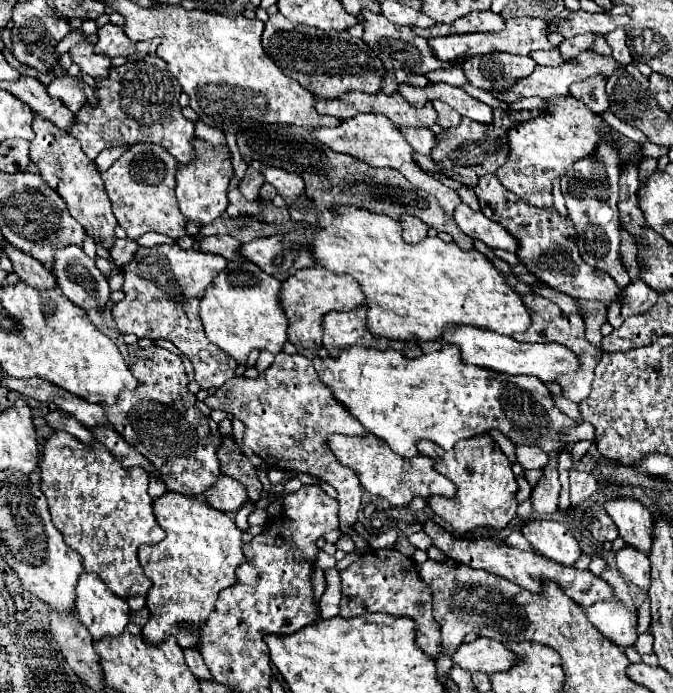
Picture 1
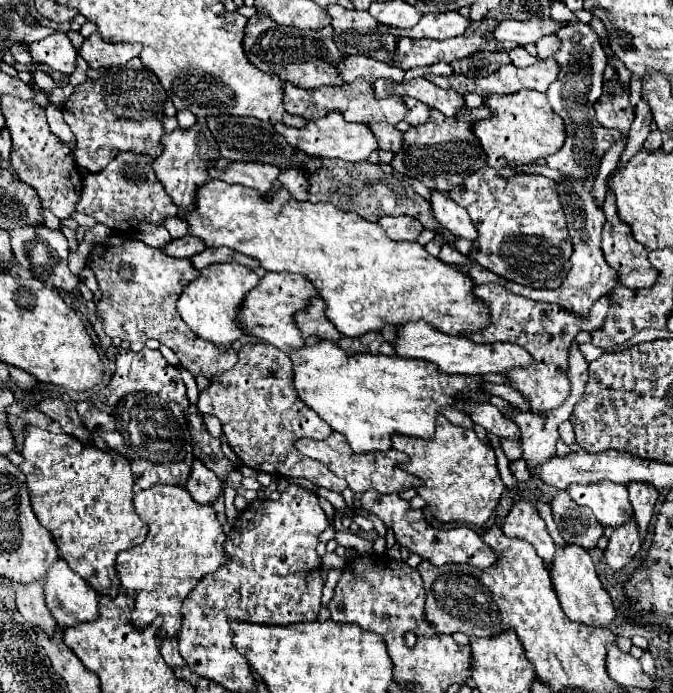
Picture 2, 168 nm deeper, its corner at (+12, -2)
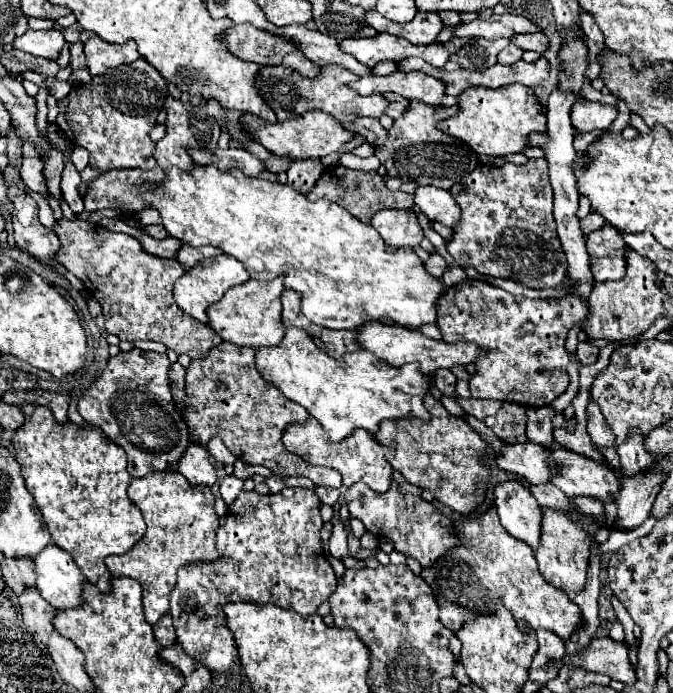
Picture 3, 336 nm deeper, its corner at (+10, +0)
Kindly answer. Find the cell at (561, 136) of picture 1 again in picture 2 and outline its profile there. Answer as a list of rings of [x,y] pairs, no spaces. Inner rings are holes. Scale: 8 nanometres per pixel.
[[[516,91],[512,95],[486,95],[484,105],[490,109],[492,117],[472,123],[472,131],[480,141],[488,167],[500,171],[502,177],[516,175],[508,163],[534,163],[538,157],[548,157],[556,153],[564,139],[564,123],[548,105],[544,93],[538,91]]]

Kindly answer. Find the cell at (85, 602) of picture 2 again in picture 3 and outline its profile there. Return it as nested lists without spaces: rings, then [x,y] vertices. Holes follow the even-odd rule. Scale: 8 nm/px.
[[[52,543],[34,557],[34,565],[38,571],[36,589],[54,609],[66,611],[82,605],[86,579],[68,551]]]

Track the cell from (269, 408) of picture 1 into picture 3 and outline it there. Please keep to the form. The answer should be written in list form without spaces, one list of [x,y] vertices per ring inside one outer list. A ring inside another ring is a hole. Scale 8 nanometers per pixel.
[[[222,343],[218,345],[218,349],[212,349],[208,353],[206,359],[192,359],[192,365],[186,369],[186,423],[190,427],[190,439],[192,441],[200,441],[200,443],[208,443],[208,439],[212,435],[220,435],[224,445],[244,463],[250,465],[264,465],[268,467],[272,473],[276,475],[302,475],[314,481],[314,485],[320,487],[342,487],[342,477],[336,469],[330,467],[318,467],[318,465],[308,465],[306,461],[302,461],[302,457],[290,453],[284,443],[282,443],[282,435],[286,431],[288,425],[304,425],[310,417],[310,413],[306,413],[306,409],[302,409],[300,405],[294,405],[292,401],[288,401],[280,389],[274,389],[274,385],[270,381],[266,381],[262,377],[262,373],[256,367],[256,351],[254,347],[240,347],[234,343]]]

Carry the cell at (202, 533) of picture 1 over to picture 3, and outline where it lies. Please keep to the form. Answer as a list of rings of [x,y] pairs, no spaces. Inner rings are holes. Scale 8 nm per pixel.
[[[178,471],[150,473],[134,479],[128,487],[130,499],[138,505],[146,519],[146,535],[124,555],[106,557],[106,565],[114,577],[132,577],[142,585],[142,603],[146,621],[158,625],[170,611],[170,593],[182,567],[192,563],[212,563],[222,555],[216,549],[216,529],[220,525],[214,511],[214,495],[210,487],[194,487]]]

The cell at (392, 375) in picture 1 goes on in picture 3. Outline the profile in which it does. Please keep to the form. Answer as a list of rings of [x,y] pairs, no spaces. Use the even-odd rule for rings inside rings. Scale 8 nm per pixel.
[[[288,327],[280,345],[258,349],[256,365],[290,401],[302,405],[314,419],[318,419],[332,441],[352,437],[356,429],[376,433],[384,419],[420,419],[422,399],[432,387],[432,379],[414,363],[392,367],[366,349],[334,359],[324,349],[316,347],[312,337],[298,327]]]

